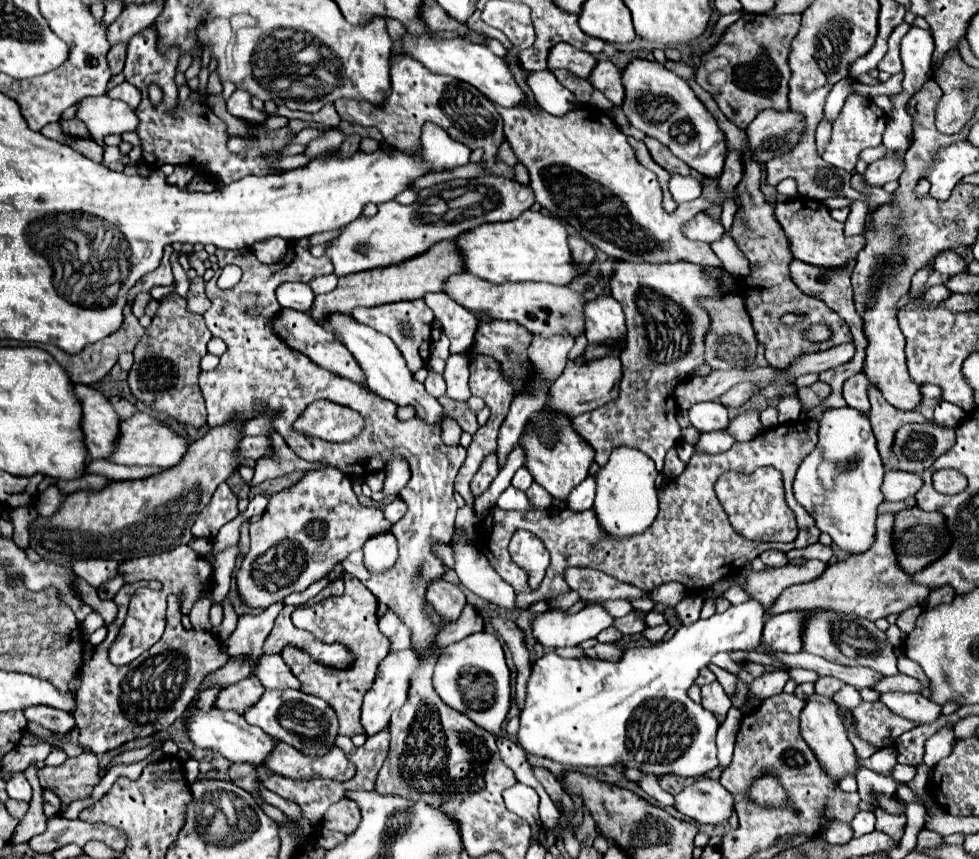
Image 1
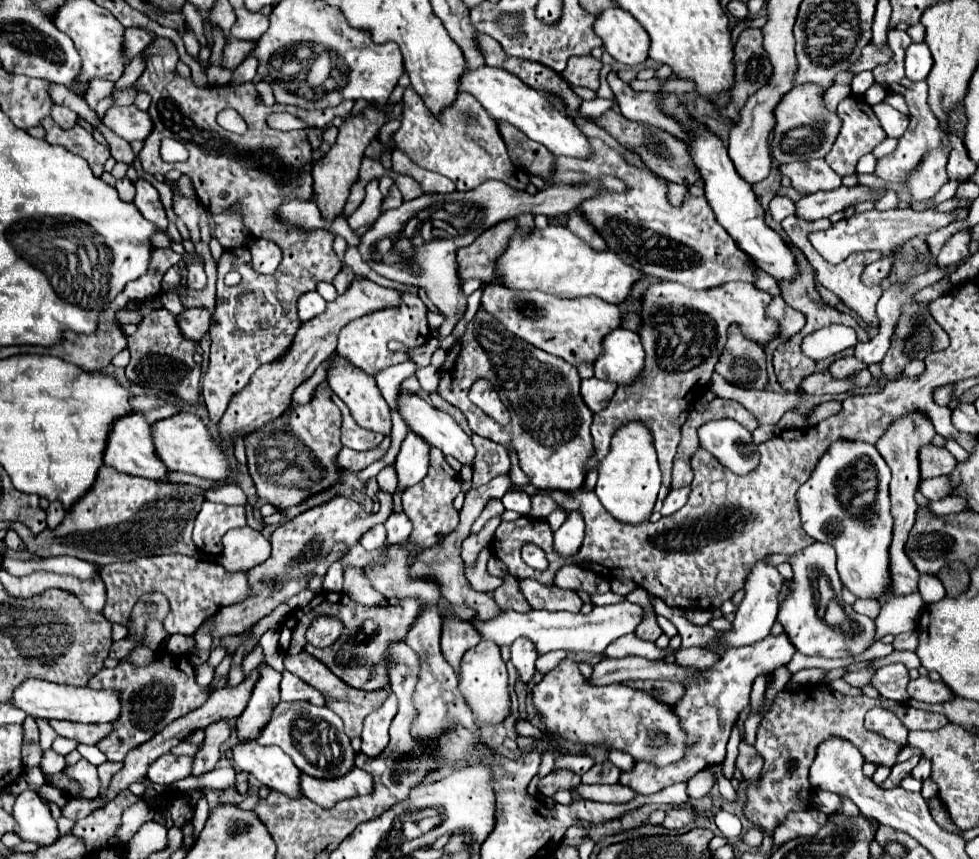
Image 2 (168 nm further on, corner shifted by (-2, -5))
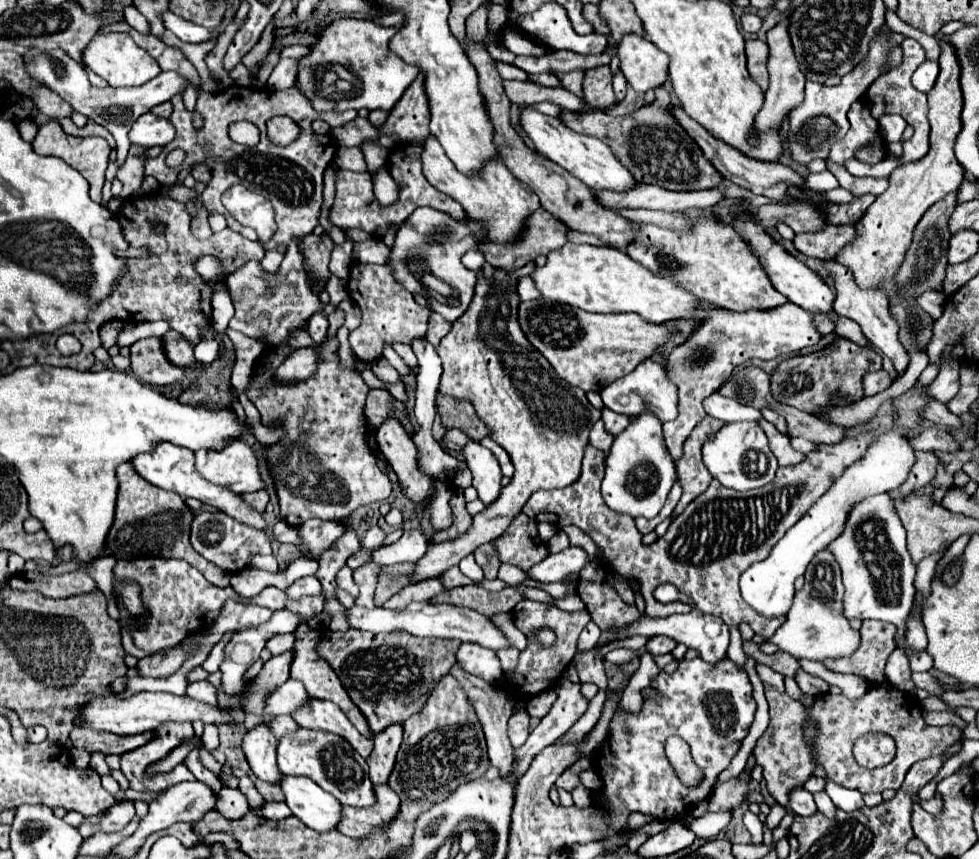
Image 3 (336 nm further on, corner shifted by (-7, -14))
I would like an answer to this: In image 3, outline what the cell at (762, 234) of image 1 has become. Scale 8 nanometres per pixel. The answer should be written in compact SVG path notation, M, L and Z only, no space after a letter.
M837 338L837 342L825 350L783 360L771 374L771 394L781 404L809 414L823 414L823 408L833 406L833 396L843 396L847 402L861 400L863 376L877 370L881 370L881 356L873 348L859 348L847 338Z

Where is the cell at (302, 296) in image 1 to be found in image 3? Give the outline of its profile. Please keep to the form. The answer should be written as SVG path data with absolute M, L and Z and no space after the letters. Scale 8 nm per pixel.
M323 312L313 314L313 316L309 318L309 322L307 322L307 332L309 332L309 336L311 336L317 344L325 342L325 338L327 338L327 328L329 328L329 322L327 322L327 316L325 316Z

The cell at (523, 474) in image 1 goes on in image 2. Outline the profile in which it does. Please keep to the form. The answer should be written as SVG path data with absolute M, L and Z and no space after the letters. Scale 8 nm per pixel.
M520 489L506 491L506 495L502 497L502 503L504 503L506 509L514 509L520 515L526 515L528 509L530 509L530 497L528 497L528 493L524 493Z

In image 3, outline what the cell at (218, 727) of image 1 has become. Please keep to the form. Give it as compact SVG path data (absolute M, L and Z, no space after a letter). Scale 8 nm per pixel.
M283 776L279 786L285 792L285 802L291 812L309 828L317 832L329 832L335 830L341 822L341 802L319 788L313 780Z

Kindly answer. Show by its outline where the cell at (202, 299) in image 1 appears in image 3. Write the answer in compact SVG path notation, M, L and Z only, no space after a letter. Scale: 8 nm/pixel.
M169 330L167 334L163 334L163 350L165 350L165 356L167 360L173 364L173 366L191 366L195 362L195 356L193 356L193 346L189 346L185 342L185 338L181 338L181 334L177 334L175 330Z

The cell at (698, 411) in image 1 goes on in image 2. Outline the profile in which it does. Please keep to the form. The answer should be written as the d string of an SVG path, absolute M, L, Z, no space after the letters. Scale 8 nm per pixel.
M734 419L708 421L698 427L698 437L700 445L734 473L748 473L758 463L758 453L750 445L750 431Z

